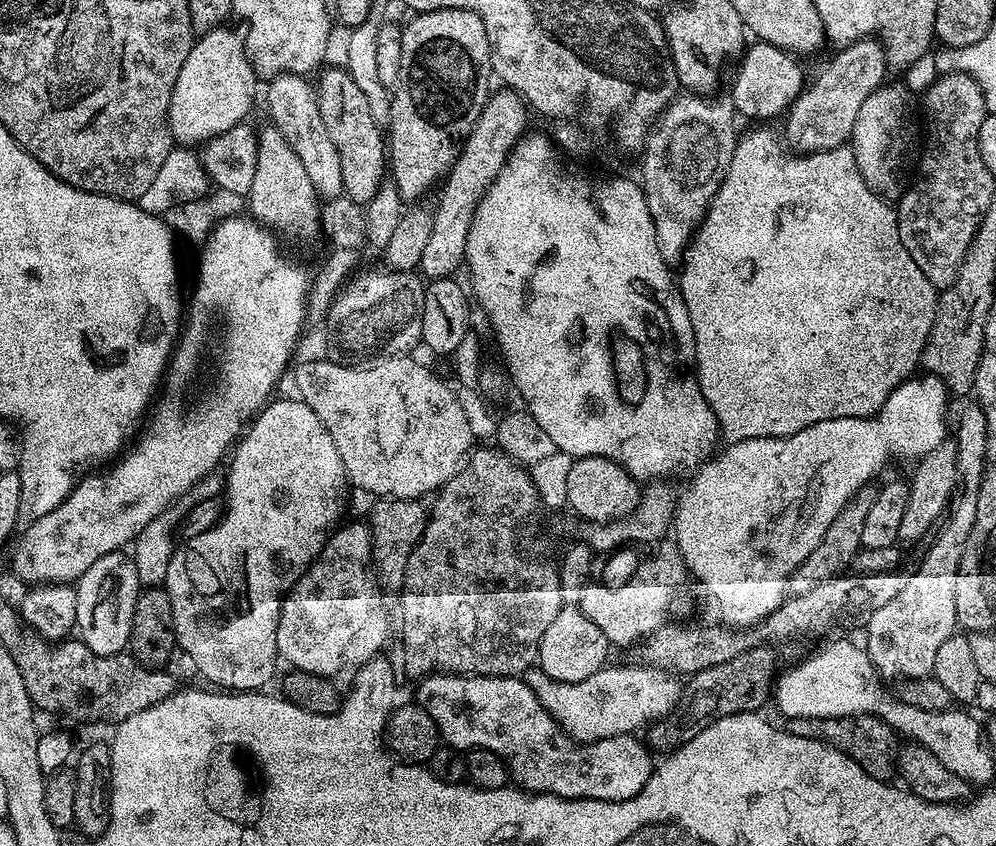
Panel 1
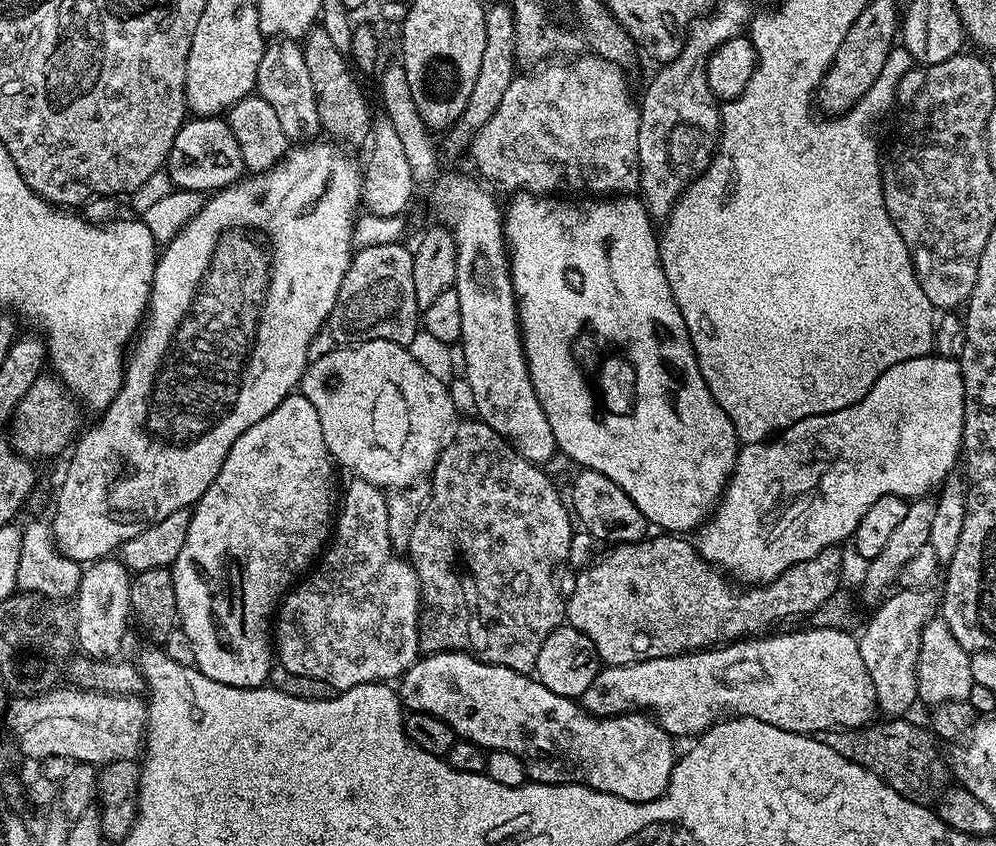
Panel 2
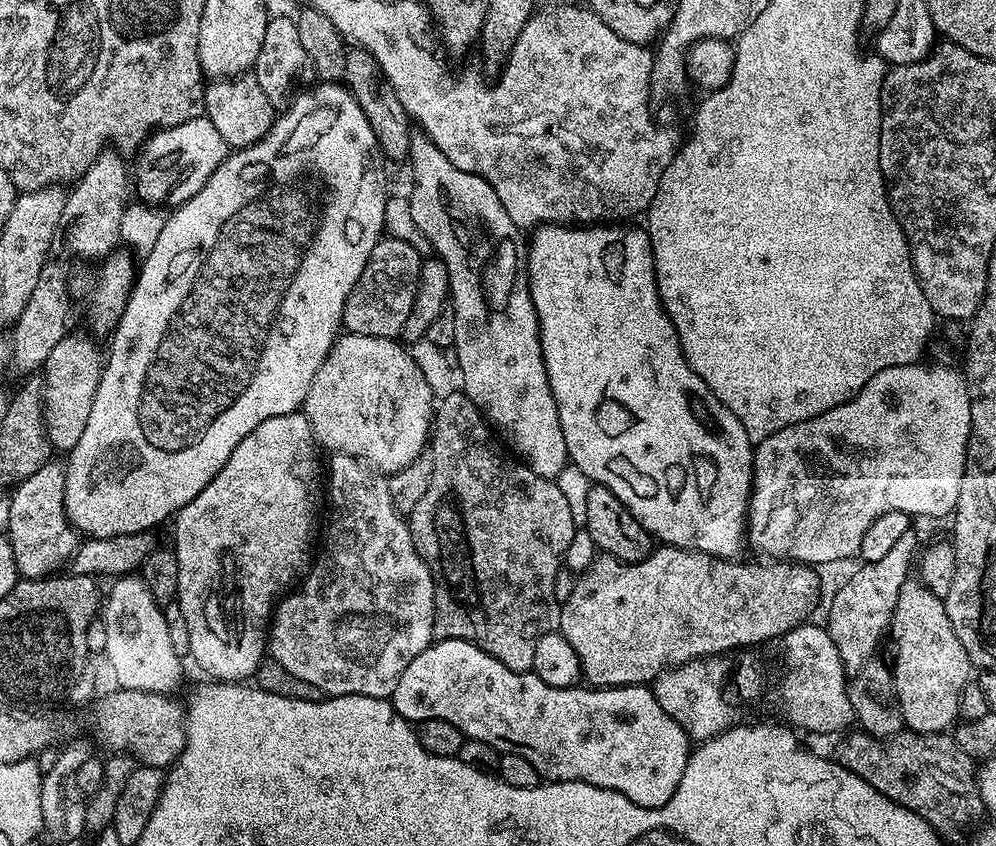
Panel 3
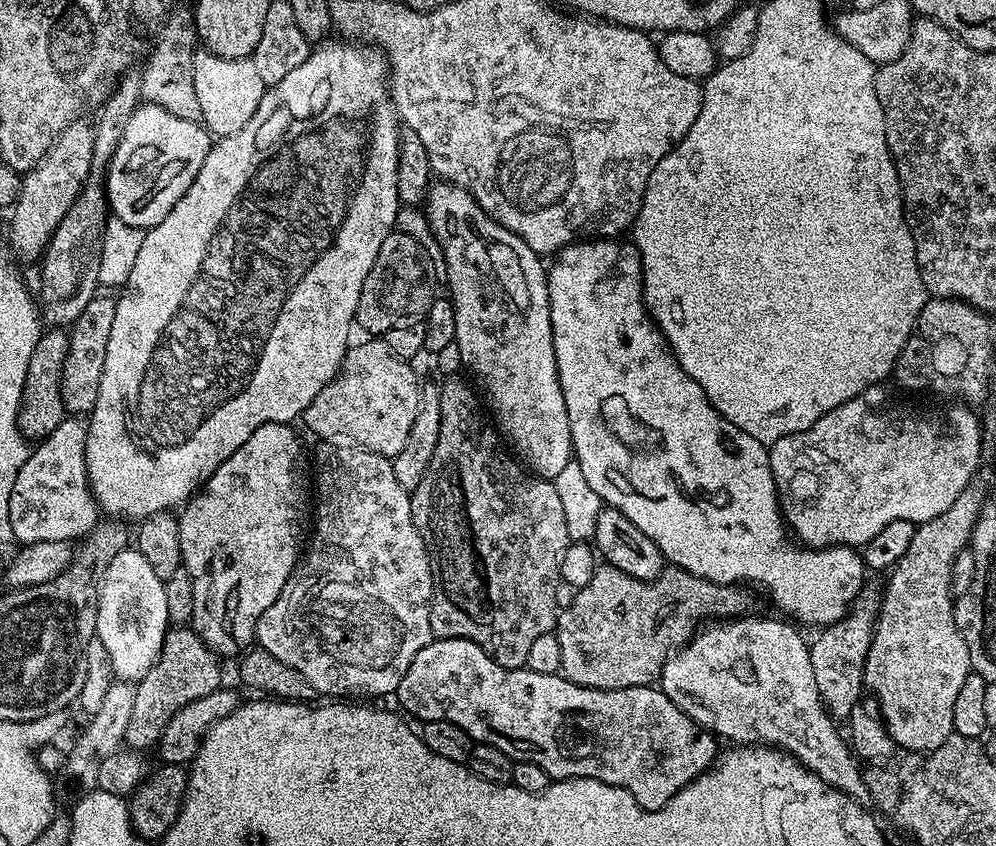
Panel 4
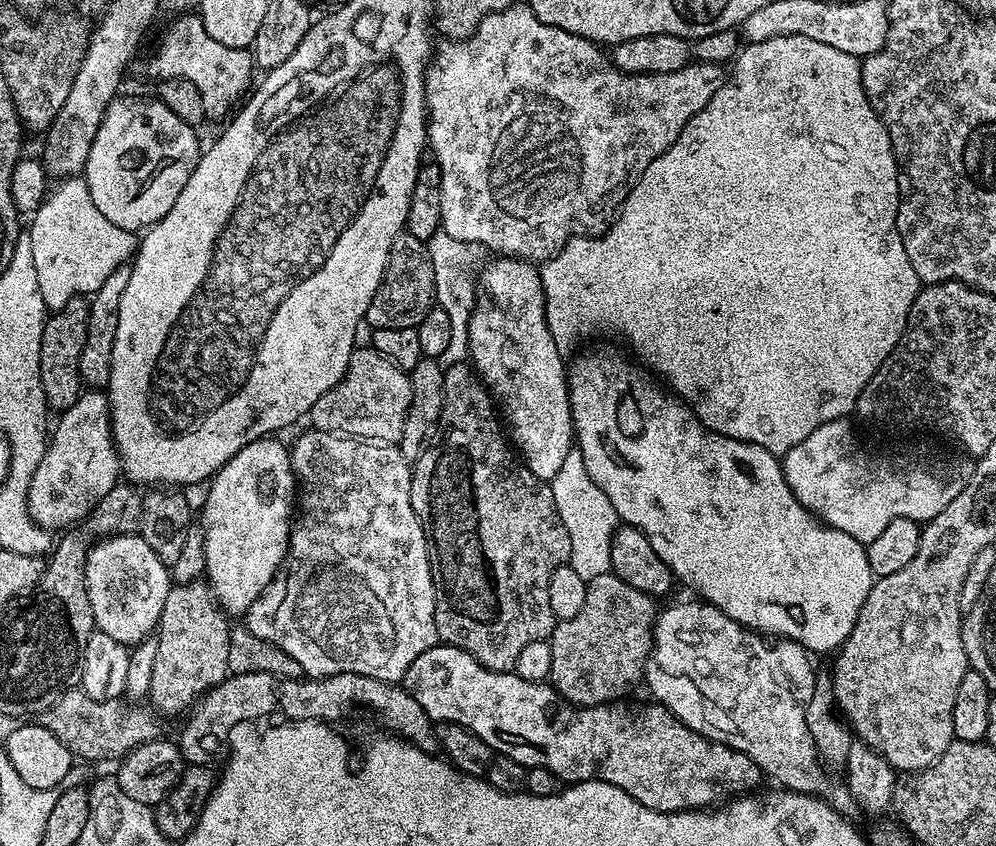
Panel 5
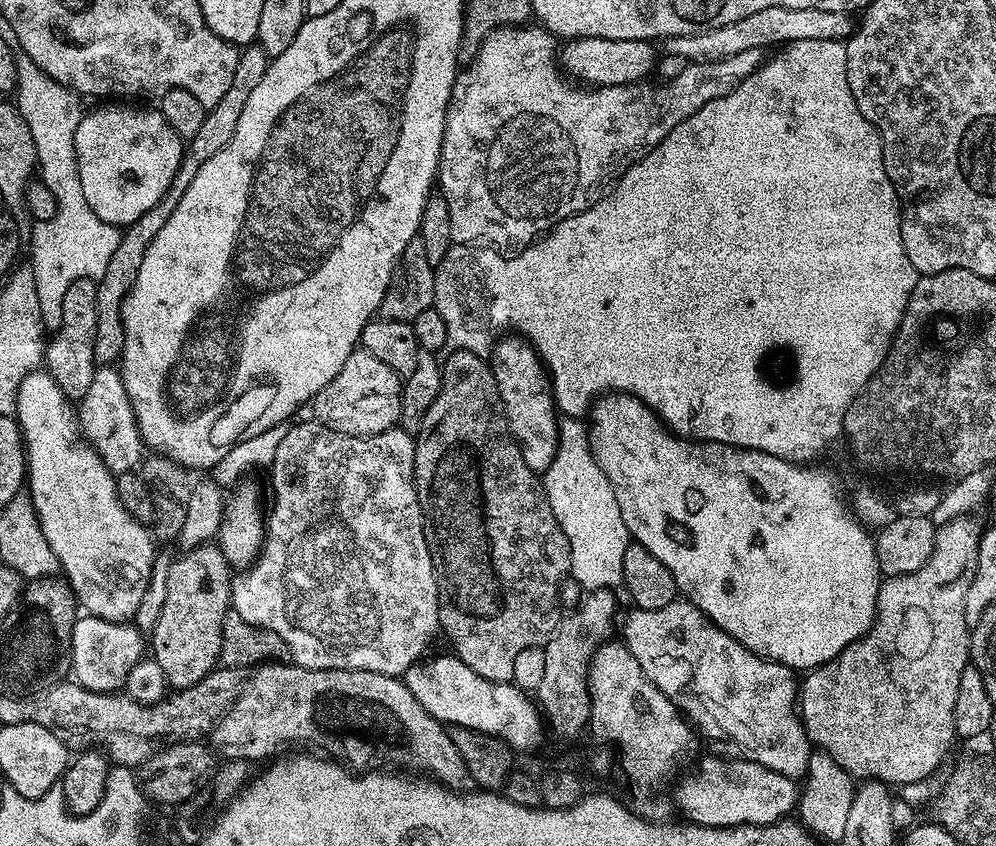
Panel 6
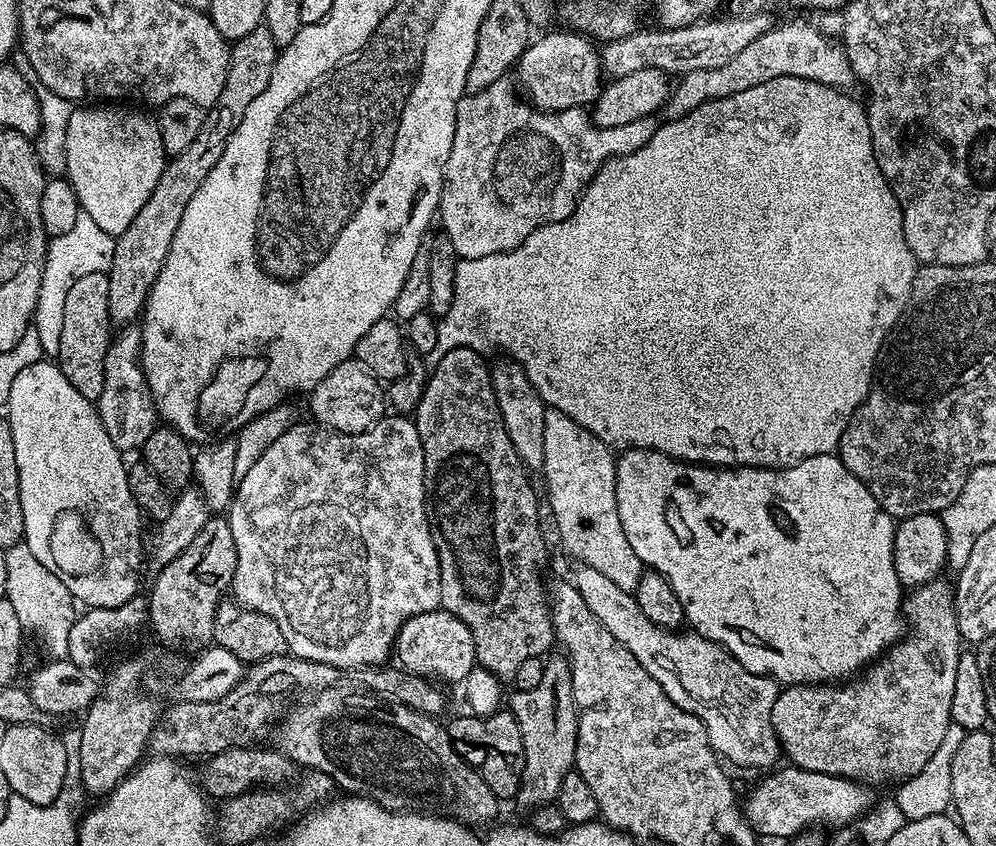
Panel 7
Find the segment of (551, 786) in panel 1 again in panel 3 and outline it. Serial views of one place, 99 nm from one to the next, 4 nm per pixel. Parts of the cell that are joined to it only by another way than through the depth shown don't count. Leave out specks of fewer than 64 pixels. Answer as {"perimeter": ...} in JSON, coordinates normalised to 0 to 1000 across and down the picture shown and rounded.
{"perimeter":[[[438,757],[404,792],[392,824],[396,839],[412,853],[444,849],[460,858],[471,875],[492,877],[502,890],[524,891],[547,923],[579,922],[592,929],[616,934],[646,955],[664,955],[681,934],[693,892],[689,863],[665,839],[658,817],[645,809],[626,813],[548,811],[537,794],[517,794],[500,778],[467,757]]]}

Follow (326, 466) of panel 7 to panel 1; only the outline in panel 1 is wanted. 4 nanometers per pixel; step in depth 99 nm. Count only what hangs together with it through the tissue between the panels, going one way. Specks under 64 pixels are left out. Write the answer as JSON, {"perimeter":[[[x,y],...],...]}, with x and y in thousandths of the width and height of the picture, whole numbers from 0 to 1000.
{"perimeter":[[[368,618],[349,619],[338,623],[329,635],[321,656],[317,658],[308,676],[293,691],[292,700],[286,703],[281,716],[277,768],[282,781],[294,791],[309,793],[311,797],[337,801],[348,790],[360,792],[366,785],[379,779],[390,761],[390,751],[396,742],[390,739],[390,714],[382,701],[382,690],[373,677],[373,630]]]}

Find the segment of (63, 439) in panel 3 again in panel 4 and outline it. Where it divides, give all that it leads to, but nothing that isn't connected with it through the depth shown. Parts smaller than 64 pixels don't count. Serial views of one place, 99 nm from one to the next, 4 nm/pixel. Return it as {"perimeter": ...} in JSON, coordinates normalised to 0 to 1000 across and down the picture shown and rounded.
{"perimeter":[[[95,349],[82,371],[78,372],[77,378],[70,384],[68,392],[68,417],[62,433],[62,475],[65,488],[76,494],[91,489],[98,475],[102,437],[106,433],[106,409],[110,409],[110,385],[114,385],[116,365],[115,353],[111,349],[108,350]]]}

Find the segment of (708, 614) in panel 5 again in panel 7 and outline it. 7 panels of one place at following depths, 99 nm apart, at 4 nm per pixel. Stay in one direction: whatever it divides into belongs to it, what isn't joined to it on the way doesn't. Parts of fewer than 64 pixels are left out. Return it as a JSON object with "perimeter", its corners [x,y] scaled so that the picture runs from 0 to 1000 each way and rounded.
{"perimeter":[[[585,669],[579,673],[574,689],[580,702],[584,702],[584,712],[592,716],[592,726],[645,783],[649,797],[665,811],[685,840],[697,844],[706,853],[720,894],[732,894],[747,908],[766,910],[774,909],[780,902],[778,898],[784,897],[783,876],[775,862],[775,836],[784,810],[772,799],[751,794],[724,761],[713,759],[697,746],[663,742],[641,721],[636,701],[616,693],[616,688],[600,678],[600,674]]]}

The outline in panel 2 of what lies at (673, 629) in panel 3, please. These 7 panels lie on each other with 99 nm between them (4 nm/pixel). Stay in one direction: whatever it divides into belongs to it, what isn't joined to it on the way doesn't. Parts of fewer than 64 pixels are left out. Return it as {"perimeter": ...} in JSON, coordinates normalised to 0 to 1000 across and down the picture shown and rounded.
{"perimeter":[[[658,631],[652,632],[646,638],[642,638],[639,643],[620,643],[613,649],[611,657],[603,660],[599,667],[594,667],[591,671],[586,671],[578,681],[578,687],[574,690],[574,701],[568,704],[568,733],[573,741],[584,745],[584,749],[588,749],[588,754],[592,754],[592,759],[596,759],[596,764],[600,768],[603,781],[607,786],[615,785],[640,785],[641,783],[649,783],[657,778],[665,778],[666,775],[682,775],[688,771],[697,771],[706,768],[716,764],[726,764],[734,761],[744,754],[754,753],[756,749],[763,749],[770,738],[779,738],[782,733],[795,733],[798,728],[814,729],[816,723],[821,721],[821,716],[825,716],[825,712],[829,712],[829,707],[833,707],[837,701],[844,699],[843,675],[847,671],[847,657],[843,654],[842,647],[830,648],[821,654],[817,660],[813,660],[809,664],[801,664],[797,669],[793,669],[781,683],[772,686],[766,693],[738,693],[735,695],[736,687],[720,668],[714,667],[712,662],[706,662],[703,651],[699,649],[698,642],[694,637],[688,636],[683,631]]]}

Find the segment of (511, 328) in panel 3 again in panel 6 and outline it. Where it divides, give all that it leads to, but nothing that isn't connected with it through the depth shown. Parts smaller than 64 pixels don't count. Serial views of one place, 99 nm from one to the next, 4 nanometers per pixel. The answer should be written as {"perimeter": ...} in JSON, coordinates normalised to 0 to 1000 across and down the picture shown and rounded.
{"perimeter":[[[510,400],[499,401],[496,410],[493,413],[492,429],[494,441],[498,448],[502,473],[506,478],[506,491],[510,493],[510,506],[514,509],[514,515],[521,527],[525,545],[528,546],[528,551],[534,558],[544,560],[551,553],[559,532],[559,513],[561,508],[559,501],[560,483],[558,473],[554,469],[554,452],[550,447],[550,436],[547,435],[546,427],[543,426],[541,416],[538,416],[529,402],[525,400],[514,400],[518,402],[506,401]]]}

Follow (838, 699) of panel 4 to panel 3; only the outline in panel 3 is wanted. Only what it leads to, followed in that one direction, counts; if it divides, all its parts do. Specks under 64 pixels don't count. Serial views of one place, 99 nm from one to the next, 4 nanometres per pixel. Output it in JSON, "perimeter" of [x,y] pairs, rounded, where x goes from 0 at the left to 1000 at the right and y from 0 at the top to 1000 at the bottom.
{"perimeter":[[[913,626],[910,631],[906,631],[901,643],[889,655],[888,658],[882,660],[882,664],[873,664],[872,667],[864,665],[863,673],[840,697],[835,704],[835,710],[831,714],[831,734],[829,741],[833,754],[837,759],[837,764],[841,768],[841,773],[848,791],[852,796],[862,796],[872,780],[881,774],[880,765],[884,761],[884,754],[893,746],[896,727],[902,716],[902,707],[906,693],[917,680],[918,668],[922,662],[922,648],[920,652],[920,634],[919,628]]]}

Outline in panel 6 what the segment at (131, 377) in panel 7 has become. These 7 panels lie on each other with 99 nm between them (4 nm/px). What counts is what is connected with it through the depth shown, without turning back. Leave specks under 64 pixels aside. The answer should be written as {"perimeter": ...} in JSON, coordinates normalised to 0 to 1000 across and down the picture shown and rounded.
{"perimeter":[[[97,434],[90,461],[86,461],[84,469],[78,474],[78,495],[84,519],[92,526],[112,559],[136,558],[140,554],[147,538],[147,526],[141,515],[131,466],[127,466],[119,434]]]}

